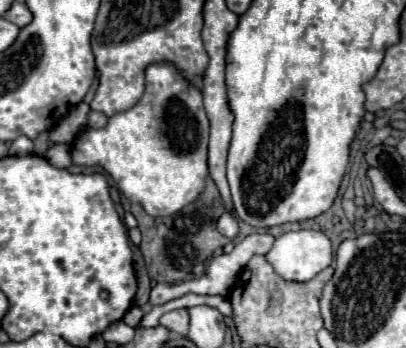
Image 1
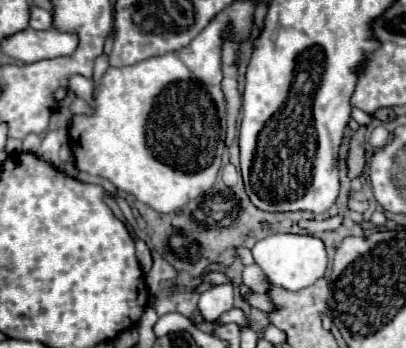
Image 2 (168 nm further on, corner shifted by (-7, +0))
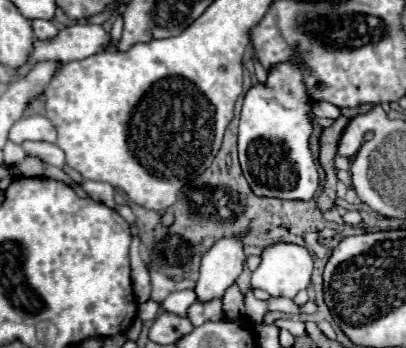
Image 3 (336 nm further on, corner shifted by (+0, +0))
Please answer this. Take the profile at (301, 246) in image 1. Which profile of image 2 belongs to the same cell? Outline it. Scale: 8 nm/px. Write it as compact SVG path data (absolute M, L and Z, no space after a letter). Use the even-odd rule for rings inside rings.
M273 234L259 240L253 248L255 264L267 274L273 284L279 284L287 290L303 290L315 284L327 270L327 250L323 240L317 236L299 236L299 234Z

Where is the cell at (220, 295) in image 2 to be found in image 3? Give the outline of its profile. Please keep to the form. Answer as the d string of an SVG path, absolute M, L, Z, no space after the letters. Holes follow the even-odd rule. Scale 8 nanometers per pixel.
M246 232L220 238L210 252L202 258L200 278L196 282L196 296L202 302L212 298L222 298L226 288L236 282L238 274L244 266L244 250L242 250L242 236Z

